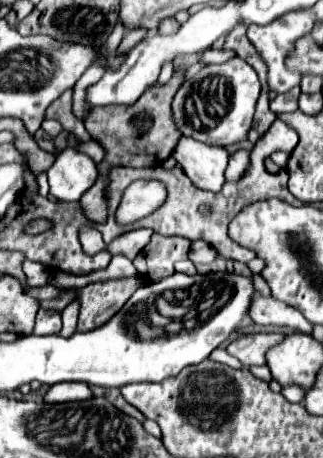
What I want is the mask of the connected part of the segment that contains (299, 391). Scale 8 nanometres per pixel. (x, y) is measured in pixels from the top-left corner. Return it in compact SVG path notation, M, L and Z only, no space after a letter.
M284 387L282 389L282 395L290 401L290 403L302 403L302 399L304 399L304 389L302 387Z

